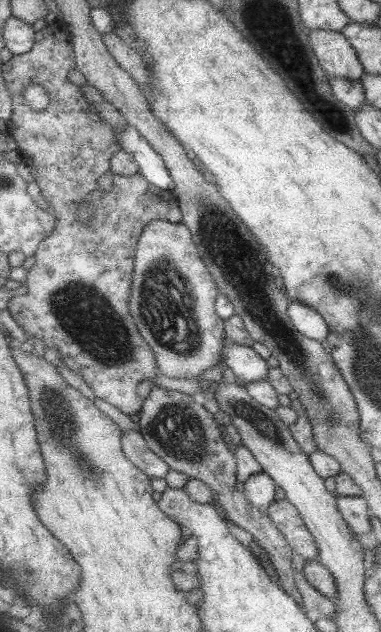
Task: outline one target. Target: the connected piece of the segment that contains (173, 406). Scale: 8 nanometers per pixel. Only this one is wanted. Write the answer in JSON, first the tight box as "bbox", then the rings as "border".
{"bbox":[138,385,302,603],"border":[[[153,385],[143,399],[138,412],[139,432],[146,447],[149,447],[169,469],[180,471],[188,478],[202,481],[215,495],[214,505],[220,510],[226,521],[231,521],[239,528],[244,529],[254,537],[254,541],[263,548],[268,561],[278,576],[279,586],[296,603],[302,601],[293,580],[293,568],[290,564],[290,546],[285,537],[278,531],[267,517],[267,513],[254,507],[246,501],[242,492],[234,487],[237,481],[235,476],[235,457],[226,447],[226,437],[220,425],[213,420],[202,405],[195,403],[191,396],[178,391],[166,391]]]}

